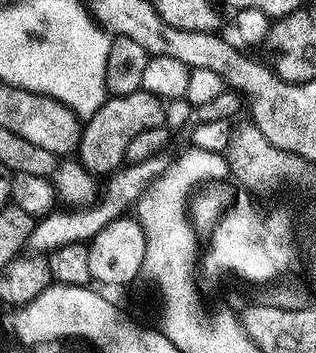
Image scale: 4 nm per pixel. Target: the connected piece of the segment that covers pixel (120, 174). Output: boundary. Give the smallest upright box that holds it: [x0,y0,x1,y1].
[27,149,173,257]

